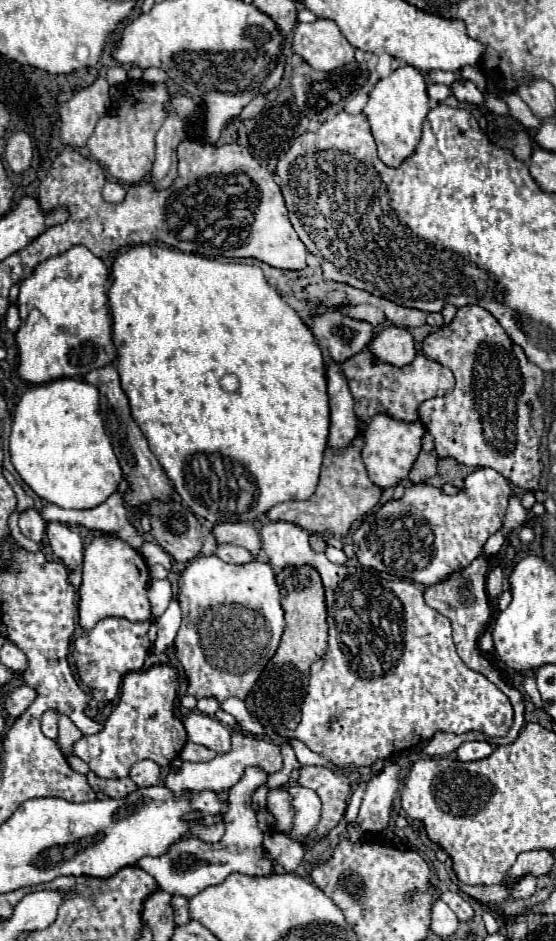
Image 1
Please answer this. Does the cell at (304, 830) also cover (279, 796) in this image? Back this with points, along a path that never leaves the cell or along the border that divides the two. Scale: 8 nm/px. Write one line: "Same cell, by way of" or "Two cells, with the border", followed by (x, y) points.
Two cells, with the border (288, 783), (290, 793), (293, 797), (292, 803), (295, 811), (295, 817), (290, 836)

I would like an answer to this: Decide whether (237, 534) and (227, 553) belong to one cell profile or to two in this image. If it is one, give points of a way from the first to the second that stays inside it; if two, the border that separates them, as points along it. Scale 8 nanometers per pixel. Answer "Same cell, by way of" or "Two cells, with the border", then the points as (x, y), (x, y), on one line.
Two cells, with the border (216, 544), (239, 545), (240, 547), (247, 549), (252, 554), (252, 557), (254, 559)

